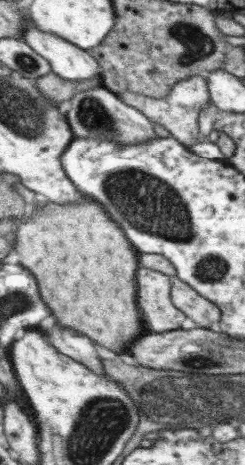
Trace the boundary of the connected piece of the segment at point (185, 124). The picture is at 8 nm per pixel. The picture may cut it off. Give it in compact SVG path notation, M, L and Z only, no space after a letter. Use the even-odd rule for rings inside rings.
M202 74L179 80L167 96L148 97L141 96L140 93L135 92L122 92L118 95L118 98L123 104L127 104L127 106L131 106L131 108L135 108L135 110L144 114L150 122L163 126L171 137L175 138L177 142L180 142L185 147L193 145L193 143L197 142L196 138L200 137L197 116L207 106L207 102L210 101L207 81L205 80L205 75Z

